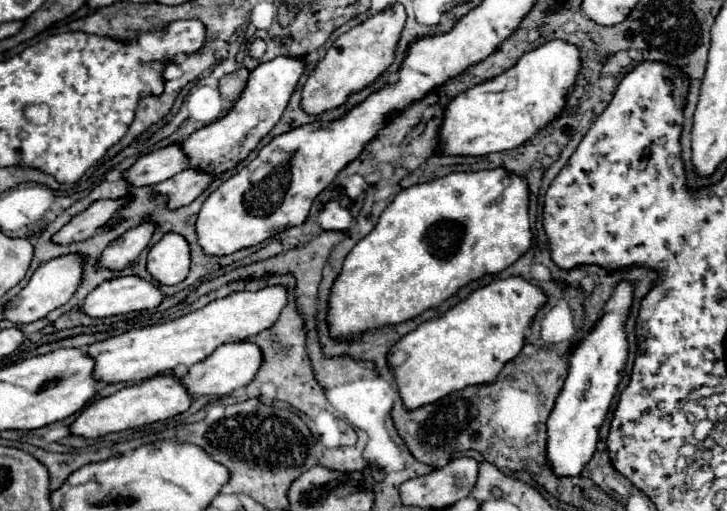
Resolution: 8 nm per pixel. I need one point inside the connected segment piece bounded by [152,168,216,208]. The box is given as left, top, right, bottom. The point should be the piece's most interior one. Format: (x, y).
(181, 189)

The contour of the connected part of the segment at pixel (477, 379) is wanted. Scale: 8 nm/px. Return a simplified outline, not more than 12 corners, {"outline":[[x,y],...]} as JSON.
{"outline":[[492,280],[388,362],[406,408],[494,382],[548,296]]}

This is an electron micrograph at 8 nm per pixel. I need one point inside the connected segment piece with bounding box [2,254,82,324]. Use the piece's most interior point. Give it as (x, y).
(52, 285)

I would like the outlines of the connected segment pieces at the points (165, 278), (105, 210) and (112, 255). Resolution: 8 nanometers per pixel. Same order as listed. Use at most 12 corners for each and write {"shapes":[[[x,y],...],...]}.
{"shapes":[[[168,232],[148,252],[150,276],[180,284],[190,268],[190,248]],[[98,200],[54,236],[54,244],[92,238],[126,200]],[[152,222],[130,228],[98,258],[112,272],[130,268],[154,234]]]}

